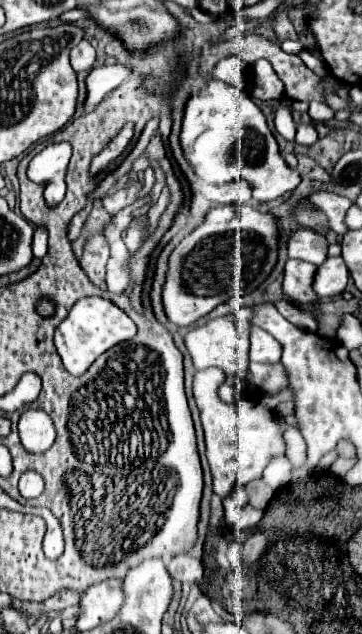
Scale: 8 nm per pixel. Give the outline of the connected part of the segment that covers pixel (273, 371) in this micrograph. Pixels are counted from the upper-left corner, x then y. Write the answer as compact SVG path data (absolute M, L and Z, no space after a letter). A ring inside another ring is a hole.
M251 364L247 382L263 394L277 394L287 388L287 374L281 364Z

